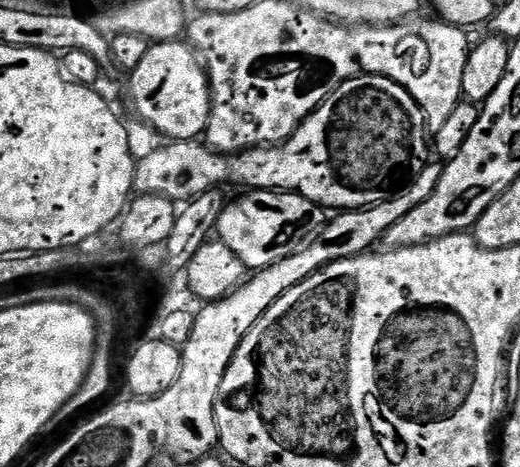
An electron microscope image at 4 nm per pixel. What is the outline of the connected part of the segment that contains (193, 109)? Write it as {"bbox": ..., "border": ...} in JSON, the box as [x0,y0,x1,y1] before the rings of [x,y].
{"bbox":[127,40,211,141],"border":[[[173,40],[173,41],[161,41],[155,44],[152,44],[147,50],[145,59],[141,59],[141,63],[137,63],[135,69],[130,70],[129,77],[131,77],[131,82],[127,85],[127,97],[131,100],[131,109],[144,121],[147,125],[152,125],[159,133],[164,133],[164,138],[174,139],[176,141],[183,140],[193,140],[196,139],[206,130],[207,127],[207,115],[211,110],[211,87],[207,84],[207,75],[204,69],[204,66],[201,64],[196,52],[191,48],[190,44],[184,43],[182,40]]]}

